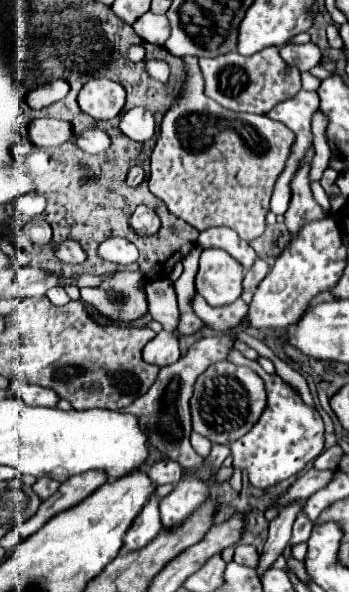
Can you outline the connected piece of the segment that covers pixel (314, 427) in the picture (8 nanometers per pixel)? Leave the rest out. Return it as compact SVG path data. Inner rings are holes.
M236 347L230 349L228 361L236 365L246 365L254 369L266 383L268 393L268 405L258 419L258 423L238 441L230 443L234 467L248 473L250 483L257 488L267 489L294 475L294 471L302 471L306 461L312 461L318 457L318 453L324 449L324 423L318 411L306 407L278 375L268 375L258 361L246 359Z

